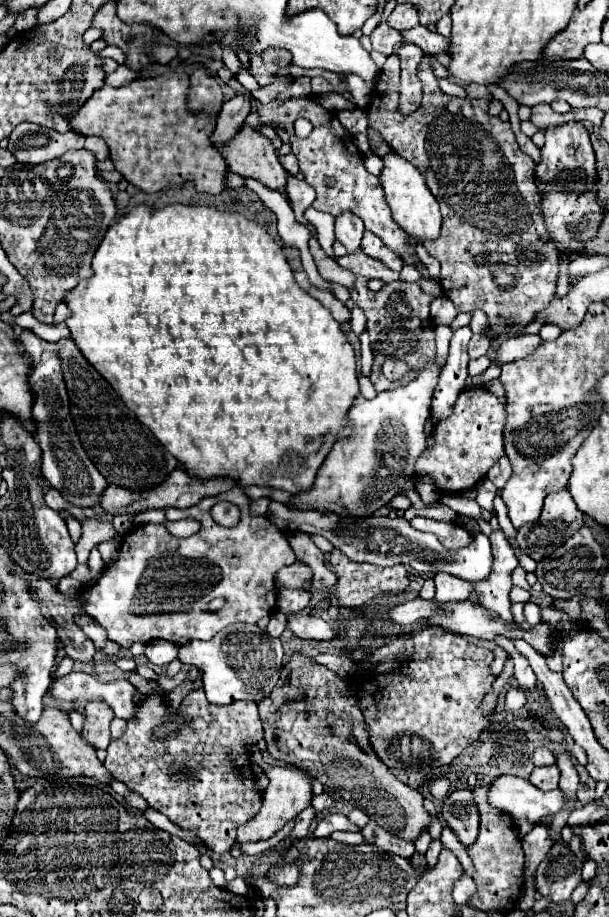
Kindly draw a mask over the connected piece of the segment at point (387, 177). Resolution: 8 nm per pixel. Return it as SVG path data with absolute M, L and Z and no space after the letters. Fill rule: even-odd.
M389 153L383 159L383 163L385 163L385 167L379 175L379 181L381 181L381 187L385 191L385 199L387 199L391 213L393 213L395 223L405 233L415 237L417 243L423 243L427 239L437 239L439 231L441 231L441 213L439 213L439 205L437 205L435 197L431 195L429 187L425 185L423 175L409 161L401 159L395 153Z

